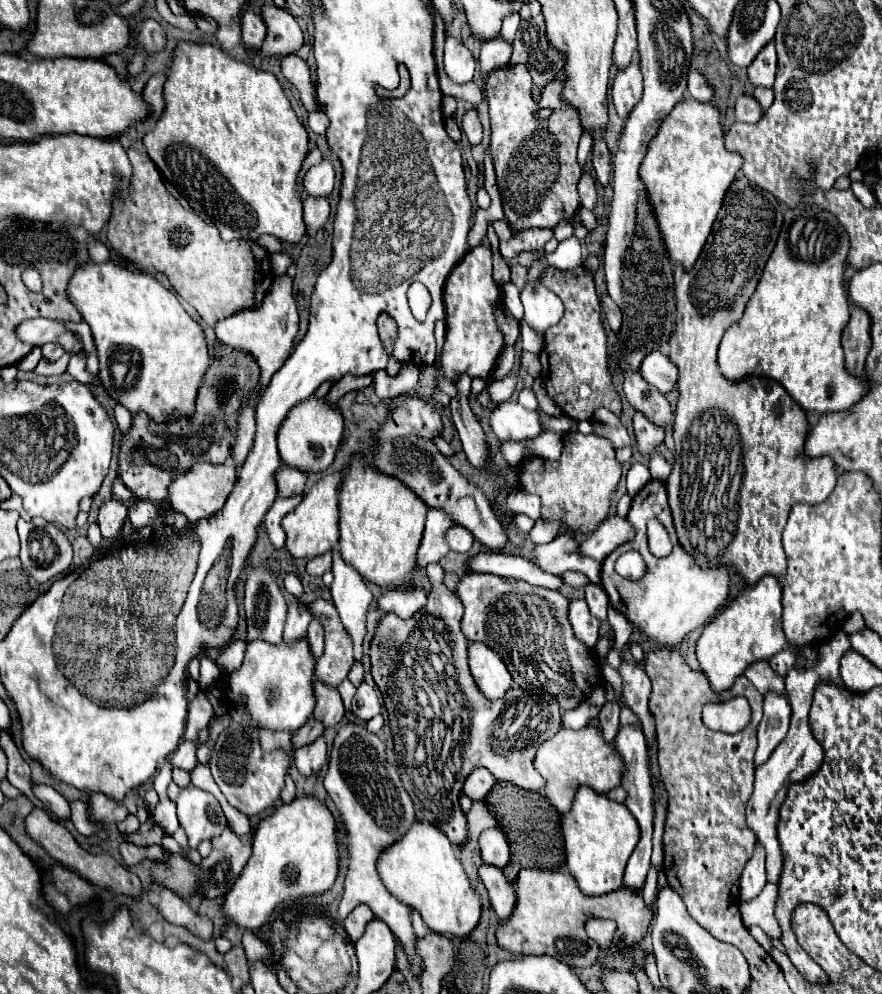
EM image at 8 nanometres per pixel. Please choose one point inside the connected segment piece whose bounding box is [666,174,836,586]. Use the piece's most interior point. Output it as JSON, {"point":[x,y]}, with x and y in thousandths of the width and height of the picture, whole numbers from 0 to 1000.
{"point":[821,516]}

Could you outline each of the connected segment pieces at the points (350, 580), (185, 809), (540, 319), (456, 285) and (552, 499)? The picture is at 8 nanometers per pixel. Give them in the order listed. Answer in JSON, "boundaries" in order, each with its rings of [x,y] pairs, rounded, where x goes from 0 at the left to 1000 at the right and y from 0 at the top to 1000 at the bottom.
{"boundaries":[[[[383,551],[379,553],[376,575],[379,575],[379,586],[374,590],[376,604],[385,616],[395,640],[399,642],[404,666],[410,666],[413,660],[410,646],[415,640],[415,614],[422,606],[422,596],[415,592],[410,579],[385,561]]],[[[218,789],[204,795],[200,811],[202,825],[213,839],[215,853],[224,853],[229,845],[236,845],[256,833],[256,823],[247,805],[238,797]]],[[[603,282],[592,290],[592,306],[594,306],[594,324],[599,324],[608,334],[617,336],[621,328],[630,326],[637,316],[639,308],[637,302],[612,286],[612,282]]],[[[542,245],[526,256],[519,268],[515,268],[503,288],[506,342],[499,354],[499,372],[510,384],[517,384],[524,376],[553,382],[562,370],[565,358],[571,350],[571,338],[562,324],[567,298],[567,286],[558,280],[558,254],[551,245]]],[[[644,435],[639,439],[639,453],[633,463],[601,461],[592,465],[590,487],[596,495],[610,497],[615,503],[615,521],[637,523],[651,535],[669,537],[689,519],[692,499],[705,479],[705,467],[698,463],[692,443],[676,437]]]]}

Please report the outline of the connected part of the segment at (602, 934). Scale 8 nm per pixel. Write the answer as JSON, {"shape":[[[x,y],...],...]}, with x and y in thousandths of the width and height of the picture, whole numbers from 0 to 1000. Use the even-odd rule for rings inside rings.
{"shape":[[[667,926],[664,936],[671,942],[671,946],[676,946],[680,950],[680,954],[692,954],[698,930],[692,926]]]}

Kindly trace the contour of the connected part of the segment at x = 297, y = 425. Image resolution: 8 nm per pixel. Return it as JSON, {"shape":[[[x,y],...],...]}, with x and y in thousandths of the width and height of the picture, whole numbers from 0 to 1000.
{"shape":[[[351,398],[331,410],[315,435],[315,453],[324,469],[340,469],[349,475],[363,475],[372,471],[385,451],[390,435],[390,421],[381,406],[370,404],[367,400]]]}

